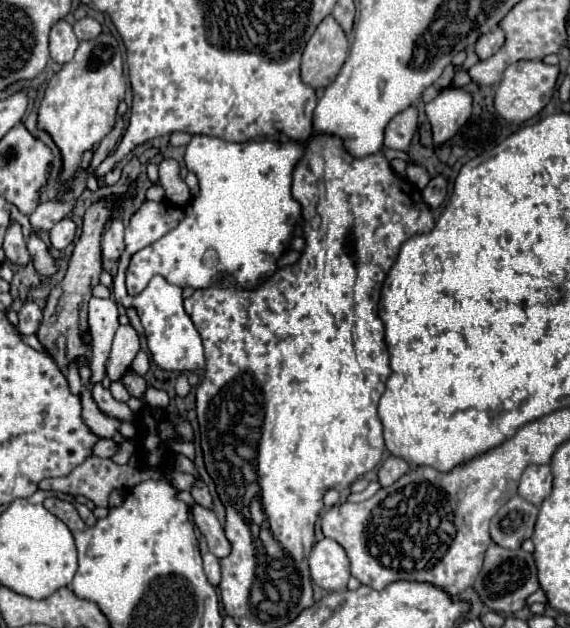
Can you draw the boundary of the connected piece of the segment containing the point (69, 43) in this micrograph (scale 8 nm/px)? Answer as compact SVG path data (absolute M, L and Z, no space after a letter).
M61 19L59 23L53 25L51 37L49 37L49 51L51 51L51 59L55 63L59 63L59 65L69 63L75 55L77 45L79 45L79 41L77 41L69 21Z

